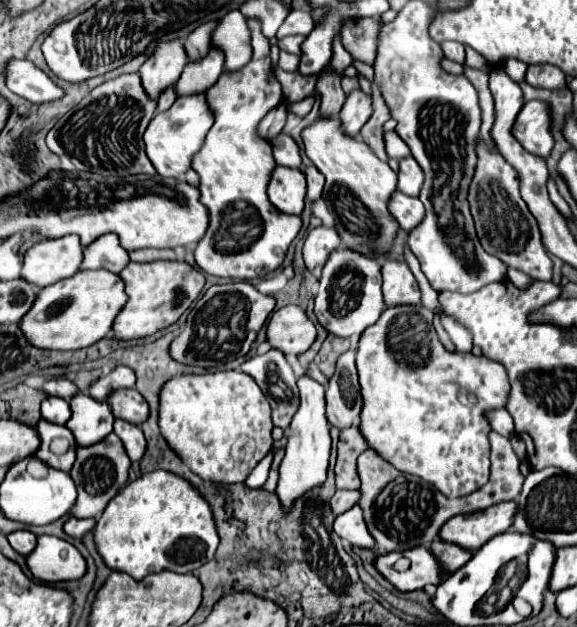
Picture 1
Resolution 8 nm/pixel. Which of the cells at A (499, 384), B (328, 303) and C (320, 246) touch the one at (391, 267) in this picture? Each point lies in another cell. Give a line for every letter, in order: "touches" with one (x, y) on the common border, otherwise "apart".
A: touches (403, 304)
B: touches (381, 285)
C: apart

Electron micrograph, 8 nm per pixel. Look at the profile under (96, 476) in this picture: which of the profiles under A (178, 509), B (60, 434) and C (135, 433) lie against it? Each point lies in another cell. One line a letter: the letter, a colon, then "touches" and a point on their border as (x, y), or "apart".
A: touches (110, 499)
B: touches (76, 458)
C: touches (123, 445)

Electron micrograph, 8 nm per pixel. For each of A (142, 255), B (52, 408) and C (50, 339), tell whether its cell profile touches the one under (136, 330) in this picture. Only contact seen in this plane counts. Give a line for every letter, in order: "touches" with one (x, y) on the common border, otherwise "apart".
A: touches (142, 262)
B: apart
C: touches (124, 305)

